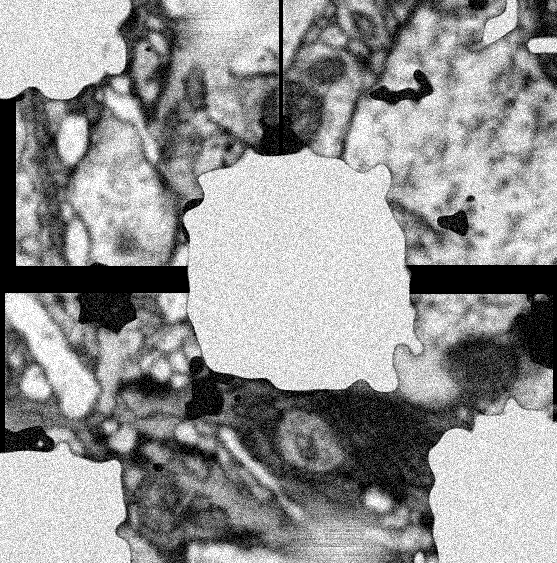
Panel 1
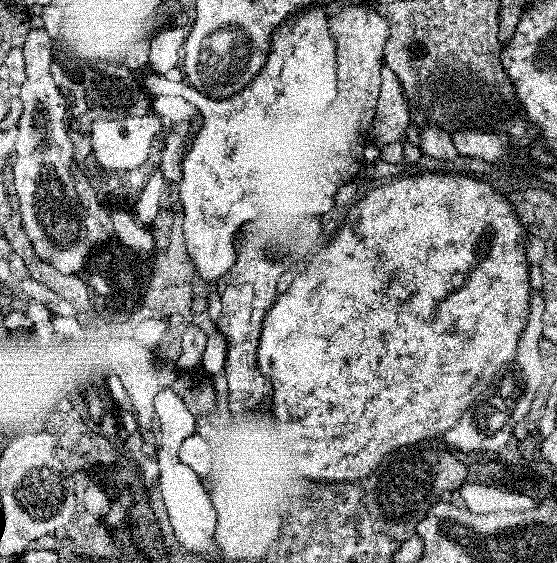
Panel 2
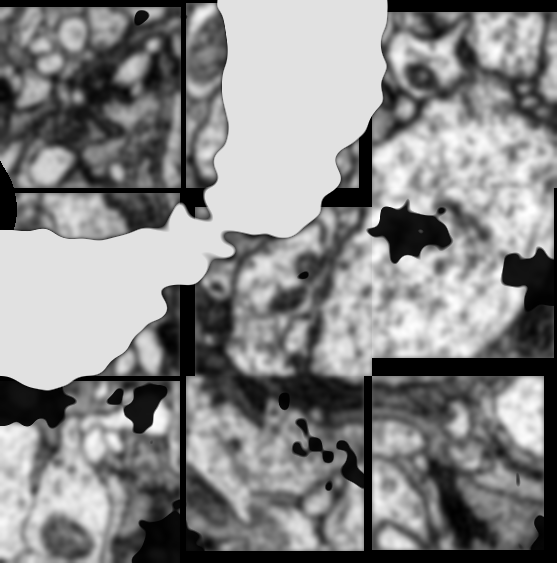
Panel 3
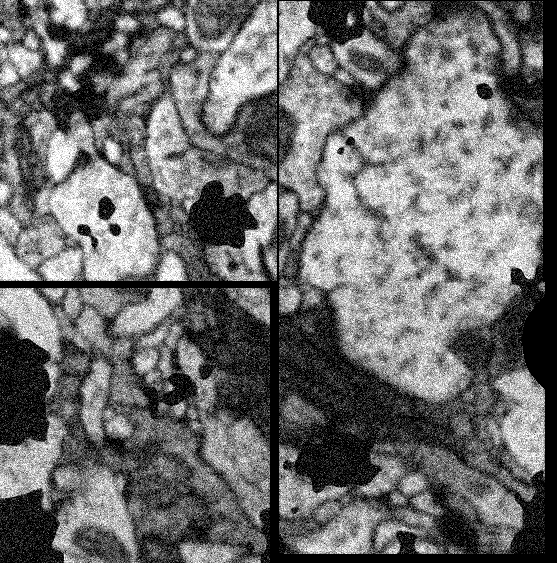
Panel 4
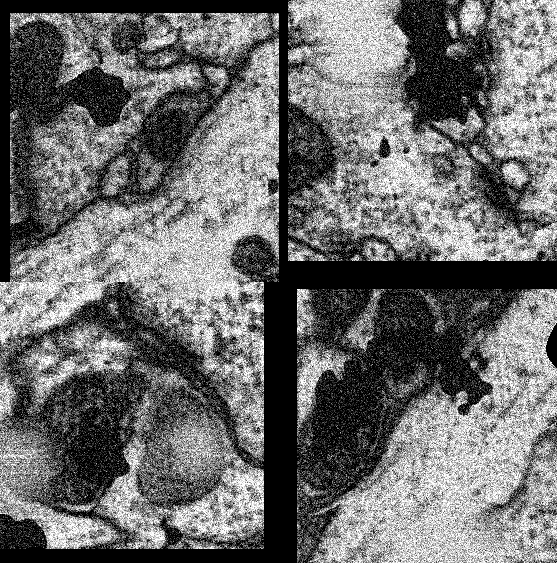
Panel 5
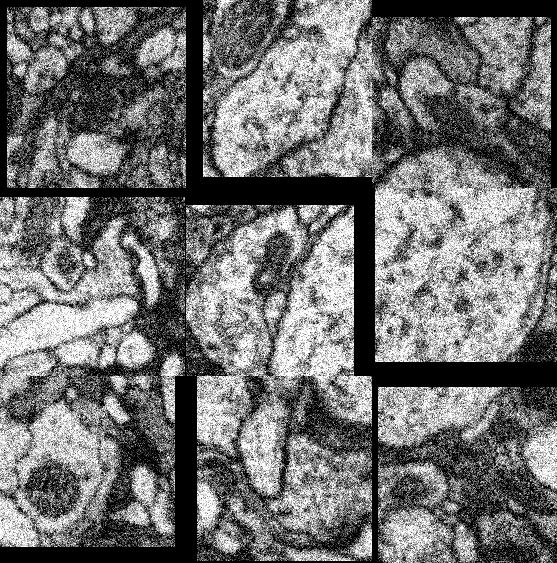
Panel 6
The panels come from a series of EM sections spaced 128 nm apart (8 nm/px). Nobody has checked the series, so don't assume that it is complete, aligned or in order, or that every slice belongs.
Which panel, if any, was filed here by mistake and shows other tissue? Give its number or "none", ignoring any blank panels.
5

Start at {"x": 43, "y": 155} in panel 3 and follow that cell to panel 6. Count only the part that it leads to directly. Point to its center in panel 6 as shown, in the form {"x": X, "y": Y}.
{"x": 99, "y": 154}

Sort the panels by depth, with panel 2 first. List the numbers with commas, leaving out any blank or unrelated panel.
2, 6, 3, 4, 1

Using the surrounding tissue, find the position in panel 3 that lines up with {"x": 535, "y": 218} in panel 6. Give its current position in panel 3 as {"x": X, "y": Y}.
{"x": 531, "y": 197}

